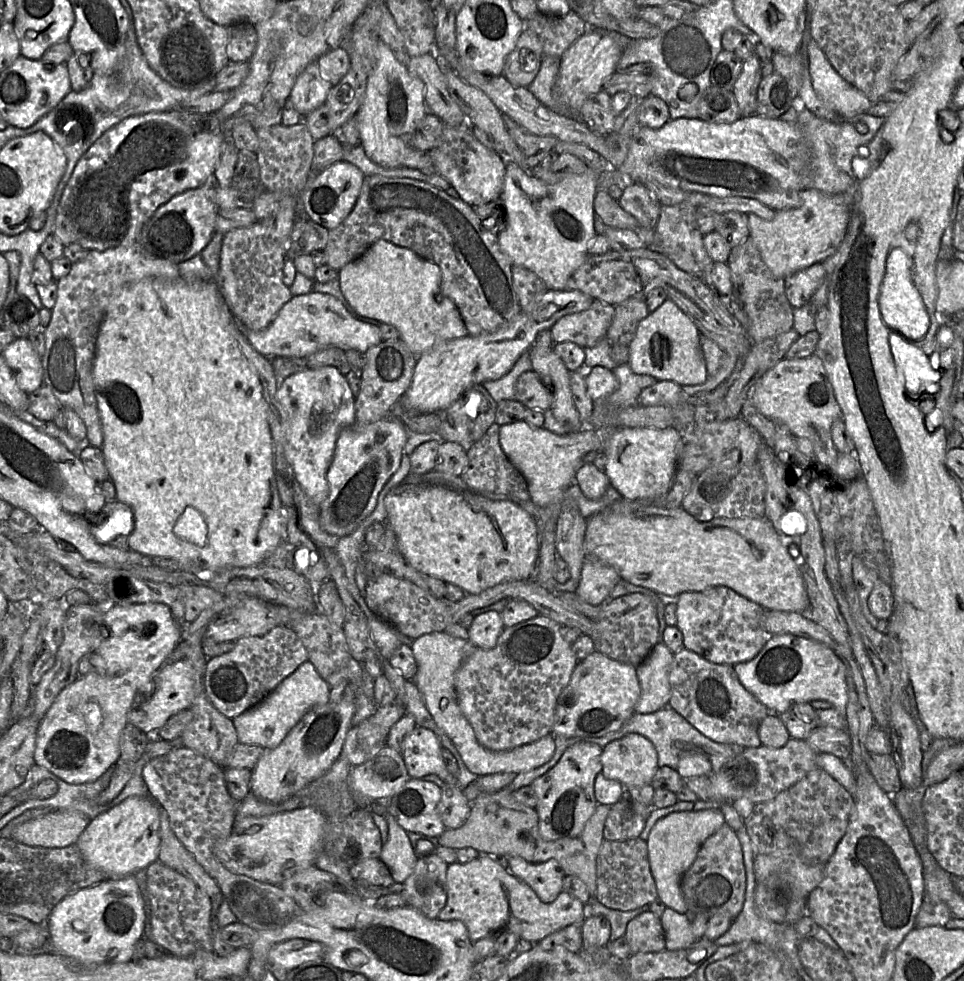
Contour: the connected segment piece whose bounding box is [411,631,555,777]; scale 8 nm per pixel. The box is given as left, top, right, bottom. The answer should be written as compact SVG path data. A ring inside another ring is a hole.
M444 631L432 632L413 640L411 649L417 664L417 673L412 680L434 721L451 739L466 767L472 773L479 777L495 773L518 774L537 768L552 758L555 751L552 734L545 735L533 743L505 751L492 751L479 743L472 726L459 707L454 685L457 671L467 657L477 649L469 639L454 638Z

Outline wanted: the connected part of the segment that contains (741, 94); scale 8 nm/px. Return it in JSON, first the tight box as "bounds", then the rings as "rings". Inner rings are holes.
{"bounds":[733,53,762,118],"rings":[[[754,53],[743,61],[741,74],[733,87],[741,118],[757,114],[757,90],[762,78],[760,60]]]}

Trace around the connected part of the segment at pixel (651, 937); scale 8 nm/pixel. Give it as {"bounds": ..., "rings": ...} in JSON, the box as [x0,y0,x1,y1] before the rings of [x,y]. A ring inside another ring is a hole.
{"bounds":[626,911,666,954],"rings":[[[646,911],[633,918],[627,926],[626,938],[632,954],[659,952],[666,949],[665,933],[661,918]]]}

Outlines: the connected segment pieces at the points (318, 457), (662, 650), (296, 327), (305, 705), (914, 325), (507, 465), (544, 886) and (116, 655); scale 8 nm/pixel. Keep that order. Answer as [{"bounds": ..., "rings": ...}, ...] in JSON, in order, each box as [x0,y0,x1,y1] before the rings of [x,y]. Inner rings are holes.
[{"bounds":[276,366,355,505],"rings":[[[332,366],[306,368],[279,381],[276,398],[288,418],[286,458],[296,481],[316,505],[328,495],[327,470],[339,433],[355,425],[355,397],[346,378]]]},{"bounds":[635,641,674,713],"rings":[[[659,641],[636,667],[641,694],[635,707],[635,713],[652,713],[669,705],[670,670],[673,656],[674,653]]]},{"bounds":[244,292,382,359],"rings":[[[319,292],[292,296],[268,327],[259,331],[244,330],[244,333],[253,347],[269,359],[306,358],[327,347],[366,353],[382,342],[378,326],[356,319],[336,297]]]},{"bounds":[232,661,329,750],"rings":[[[309,661],[302,663],[263,700],[232,719],[239,743],[260,746],[265,750],[277,747],[307,711],[329,701],[329,690],[327,682],[320,677],[312,663]]]},{"bounds":[880,249,930,340],"rings":[[[901,249],[890,252],[886,263],[886,272],[880,287],[880,312],[885,324],[905,338],[921,340],[929,330],[930,318],[923,299],[916,288],[911,271],[911,261]]]},{"bounds":[460,422,531,505],"rings":[[[494,422],[483,437],[466,451],[467,465],[460,477],[471,490],[487,498],[507,499],[520,505],[521,502],[531,500],[531,496],[526,479],[508,459],[500,446],[500,427]]]},{"bounds":[504,855,566,902],"rings":[[[517,855],[504,856],[509,862],[510,872],[528,884],[542,902],[554,901],[563,891],[566,875],[557,860],[549,859],[542,863],[530,863]]]},{"bounds":[35,603,182,784],"rings":[[[143,603],[126,606],[108,605],[104,608],[105,638],[96,652],[102,658],[102,672],[79,676],[56,697],[42,718],[36,736],[35,764],[46,768],[60,779],[80,784],[91,782],[113,767],[120,756],[121,732],[129,722],[128,708],[133,697],[167,663],[169,655],[182,639],[182,629],[163,603]]]}]

